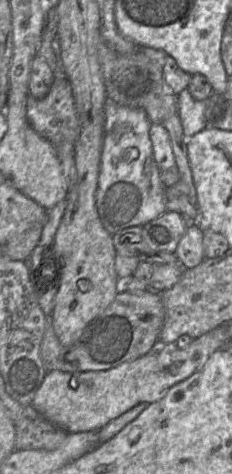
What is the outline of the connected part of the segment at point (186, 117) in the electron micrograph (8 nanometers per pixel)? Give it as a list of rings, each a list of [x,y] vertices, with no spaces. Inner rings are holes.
[[[187,89],[178,95],[178,115],[187,139],[208,126],[205,116],[207,100],[194,99]]]

